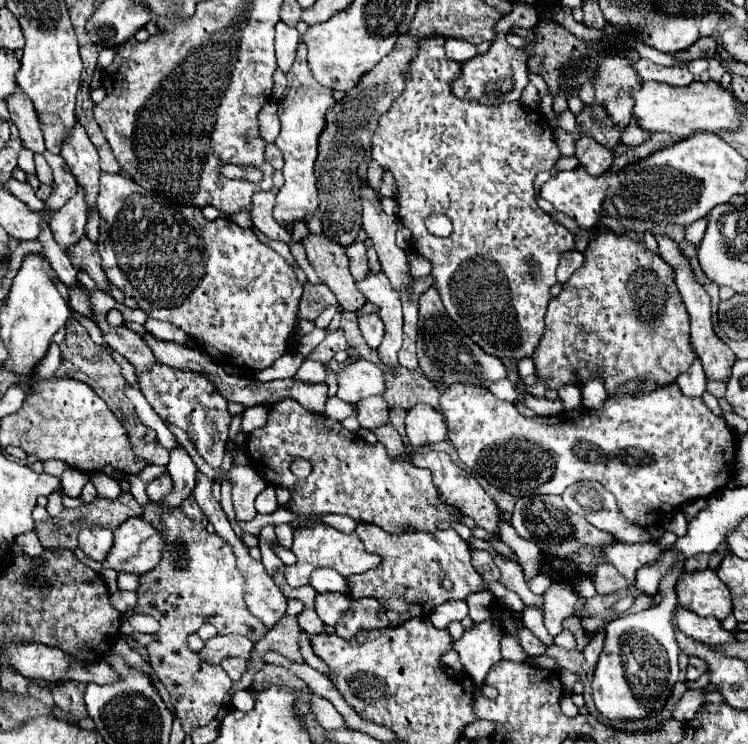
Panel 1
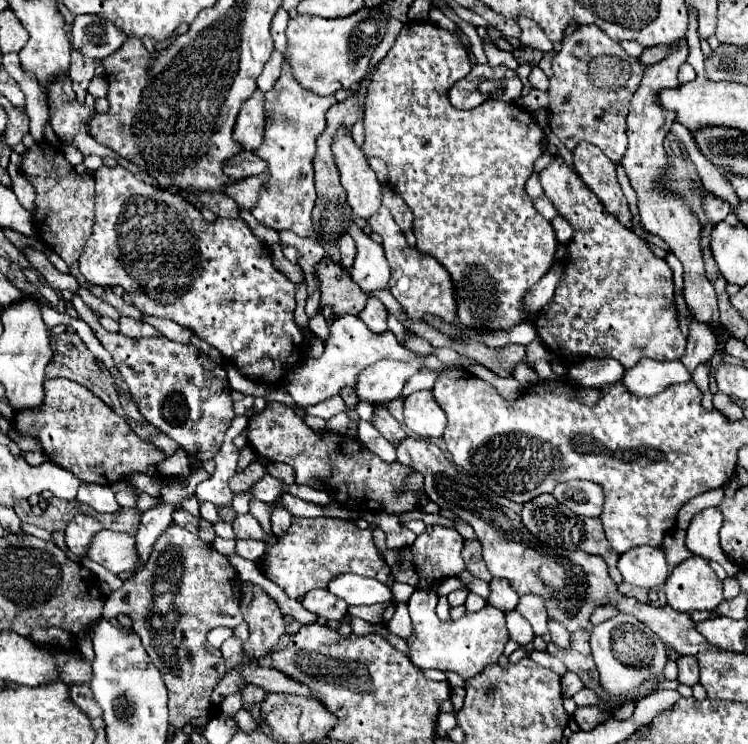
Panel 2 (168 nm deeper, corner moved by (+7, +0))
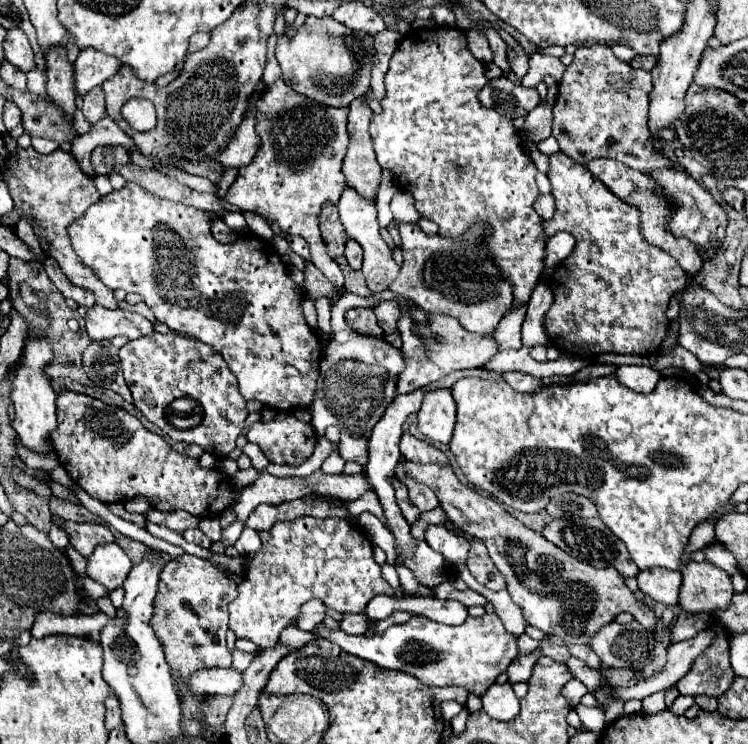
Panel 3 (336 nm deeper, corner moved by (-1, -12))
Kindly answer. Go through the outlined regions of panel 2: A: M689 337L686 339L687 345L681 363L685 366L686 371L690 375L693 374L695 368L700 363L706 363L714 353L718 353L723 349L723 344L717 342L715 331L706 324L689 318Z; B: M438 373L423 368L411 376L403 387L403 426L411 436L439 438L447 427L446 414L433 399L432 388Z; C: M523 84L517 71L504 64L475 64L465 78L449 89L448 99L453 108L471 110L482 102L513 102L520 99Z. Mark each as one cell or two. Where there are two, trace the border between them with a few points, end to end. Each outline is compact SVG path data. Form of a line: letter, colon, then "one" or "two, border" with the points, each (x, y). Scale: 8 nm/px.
A: one
B: two, border (431, 390), (420, 389), (404, 397)
C: one

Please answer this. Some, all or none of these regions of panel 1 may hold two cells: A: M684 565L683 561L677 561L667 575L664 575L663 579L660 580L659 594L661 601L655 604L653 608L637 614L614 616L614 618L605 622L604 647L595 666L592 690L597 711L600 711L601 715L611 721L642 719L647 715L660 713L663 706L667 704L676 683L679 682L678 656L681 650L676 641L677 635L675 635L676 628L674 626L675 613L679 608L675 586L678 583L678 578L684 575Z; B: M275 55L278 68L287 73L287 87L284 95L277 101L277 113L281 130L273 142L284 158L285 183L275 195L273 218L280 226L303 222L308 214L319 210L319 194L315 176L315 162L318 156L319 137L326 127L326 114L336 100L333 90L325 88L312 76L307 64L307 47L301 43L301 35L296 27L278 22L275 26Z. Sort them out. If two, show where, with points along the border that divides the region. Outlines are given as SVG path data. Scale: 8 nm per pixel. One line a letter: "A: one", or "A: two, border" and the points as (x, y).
A: one
B: two, border (301, 43), (296, 50), (289, 70), (286, 72)

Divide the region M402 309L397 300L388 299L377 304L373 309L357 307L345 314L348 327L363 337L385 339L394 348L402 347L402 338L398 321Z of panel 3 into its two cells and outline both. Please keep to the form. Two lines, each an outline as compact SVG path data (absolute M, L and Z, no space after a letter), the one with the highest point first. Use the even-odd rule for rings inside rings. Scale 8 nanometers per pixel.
M388 299L373 307L373 312L376 314L377 320L384 331L385 342L392 344L394 348L402 347L402 338L398 328L398 321L402 309L400 309L397 300Z
M357 307L357 310L349 310L345 314L345 320L348 327L361 334L363 337L372 337L384 339L384 331L379 325L376 314L373 309L364 309Z

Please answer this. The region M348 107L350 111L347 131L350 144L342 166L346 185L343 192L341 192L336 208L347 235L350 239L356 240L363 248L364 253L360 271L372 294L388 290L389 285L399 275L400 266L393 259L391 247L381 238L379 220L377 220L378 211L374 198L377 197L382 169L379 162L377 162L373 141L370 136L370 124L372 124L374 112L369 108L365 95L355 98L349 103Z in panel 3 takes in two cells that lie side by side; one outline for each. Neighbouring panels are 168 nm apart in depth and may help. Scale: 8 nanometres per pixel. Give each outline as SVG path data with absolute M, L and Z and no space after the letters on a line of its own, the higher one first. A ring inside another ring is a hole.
M360 96L351 101L348 105L350 108L348 115L347 131L350 138L348 151L345 155L342 166L342 173L344 173L346 185L352 185L357 193L368 198L377 197L377 189L381 180L381 165L377 162L373 141L370 136L370 124L374 117L374 112L367 104L367 98Z
M345 185L345 189L341 192L341 197L336 205L345 232L347 232L350 239L356 240L363 248L364 253L360 271L371 294L388 290L389 285L399 275L400 269L400 266L393 259L391 247L381 238L379 220L377 220L378 211L375 203L374 198L361 196L352 185Z

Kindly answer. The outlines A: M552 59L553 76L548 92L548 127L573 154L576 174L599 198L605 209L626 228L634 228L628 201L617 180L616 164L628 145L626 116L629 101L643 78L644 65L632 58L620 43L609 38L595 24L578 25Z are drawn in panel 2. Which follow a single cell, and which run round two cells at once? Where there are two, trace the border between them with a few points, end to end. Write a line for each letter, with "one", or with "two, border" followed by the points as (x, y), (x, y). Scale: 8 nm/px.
A: two, border (572, 152), (581, 141), (588, 141), (596, 145), (615, 164)

